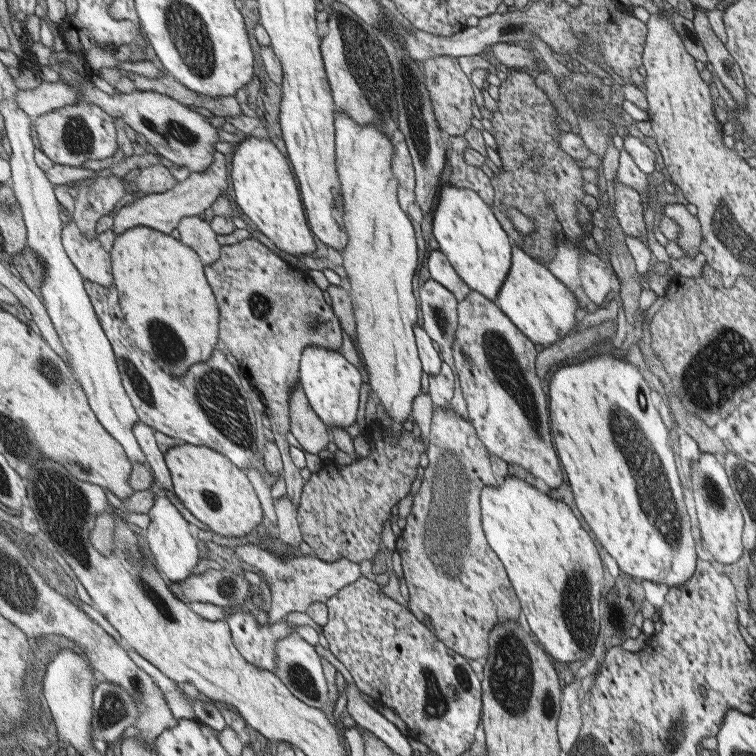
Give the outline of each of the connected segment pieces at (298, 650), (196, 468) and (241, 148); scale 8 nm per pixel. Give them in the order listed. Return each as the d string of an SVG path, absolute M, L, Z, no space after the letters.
M294 631L286 638L278 640L278 662L276 663L278 669L275 674L290 687L291 692L298 696L299 700L323 710L332 706L330 682L327 680L322 658L317 654L315 645L312 646Z
M183 442L166 452L166 463L172 474L173 491L185 508L213 532L238 538L253 532L263 520L263 508L259 496L247 478L246 470L239 468L223 453Z
M248 138L236 144L232 159L232 185L236 203L258 230L273 244L293 256L309 256L317 250L315 233L305 216L300 184L291 170L291 161L270 139Z

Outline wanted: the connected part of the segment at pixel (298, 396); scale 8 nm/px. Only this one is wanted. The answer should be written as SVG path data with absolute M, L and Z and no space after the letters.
M301 383L291 393L290 419L292 433L298 438L304 451L319 456L326 450L327 444L333 440L330 429L311 406Z

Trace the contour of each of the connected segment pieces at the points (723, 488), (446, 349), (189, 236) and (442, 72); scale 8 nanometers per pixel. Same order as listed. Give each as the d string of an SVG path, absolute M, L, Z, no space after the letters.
M700 453L697 466L689 467L691 470L691 494L695 504L695 516L697 516L697 528L699 529L701 548L711 554L715 562L719 564L733 564L740 560L743 545L741 544L741 529L743 529L743 517L739 512L735 492L729 486L729 480L723 472L723 466L711 456Z
M431 278L426 282L420 282L418 291L421 328L437 344L437 352L442 362L452 367L452 344L457 328L457 301L451 292Z
M188 216L180 221L179 226L176 228L179 233L179 240L183 241L183 244L187 244L190 248L193 248L195 252L199 254L203 264L210 266L217 263L221 259L221 244L218 240L217 233L213 230L210 222L205 222L202 216Z
M430 56L422 62L426 85L430 87L428 93L440 130L451 136L464 135L470 127L469 122L471 122L472 117L473 86L471 86L469 77L463 74L455 56Z

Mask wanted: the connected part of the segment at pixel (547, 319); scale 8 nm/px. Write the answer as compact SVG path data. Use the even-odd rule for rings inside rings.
M511 246L511 268L498 290L494 304L532 343L543 347L561 340L575 328L573 312L577 310L577 302L571 292L517 246Z

